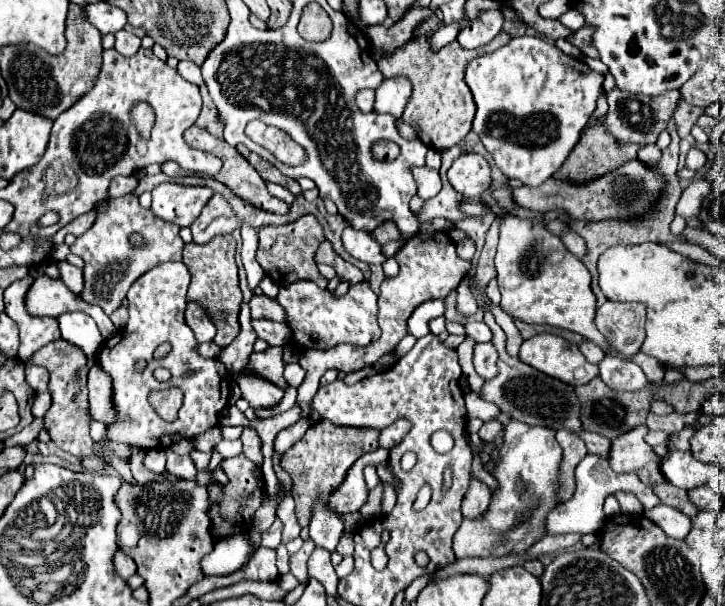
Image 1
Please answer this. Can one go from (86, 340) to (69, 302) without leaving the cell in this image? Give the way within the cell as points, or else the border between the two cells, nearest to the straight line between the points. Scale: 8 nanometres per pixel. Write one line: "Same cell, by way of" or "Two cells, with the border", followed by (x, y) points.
Two cells, with the border (57, 318), (61, 314), (69, 312), (85, 313), (96, 322), (105, 340)

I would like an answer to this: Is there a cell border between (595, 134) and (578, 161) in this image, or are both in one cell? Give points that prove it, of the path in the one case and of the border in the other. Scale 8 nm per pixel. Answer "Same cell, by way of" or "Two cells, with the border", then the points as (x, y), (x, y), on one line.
Same cell, by way of (583, 149)

